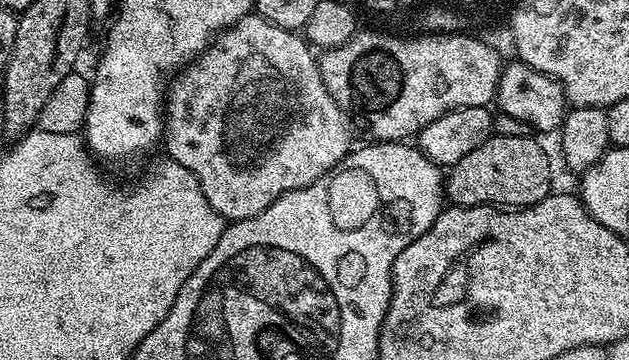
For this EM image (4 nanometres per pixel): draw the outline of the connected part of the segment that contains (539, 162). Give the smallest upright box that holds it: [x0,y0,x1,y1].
[444,134,552,206]

